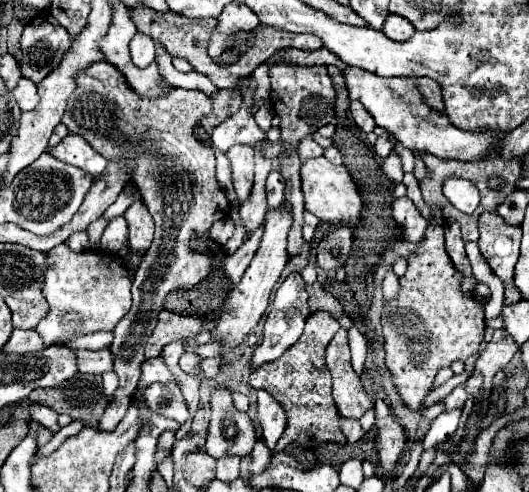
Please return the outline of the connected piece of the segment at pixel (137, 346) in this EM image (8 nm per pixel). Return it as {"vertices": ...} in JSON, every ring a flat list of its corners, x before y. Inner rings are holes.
{"vertices":[[105,61,93,63,93,65,89,65,89,69,83,69,81,73,77,73,77,89,73,91,73,97,69,97,69,101,67,101,65,115,63,115,61,123,71,133,81,135,107,161,125,161,125,159,137,161,137,169,133,171,133,183,141,191,143,201,155,221,153,243,147,249,143,263,135,271,133,289,131,289,133,291,133,307,119,321,119,325,113,331,115,339,113,339,113,345,109,347,109,351,113,353,113,363,115,363,113,371,119,375,119,387,113,395,113,403,109,405,109,409,105,409,105,413,99,421,99,431,113,431,121,423,121,419,125,417,125,413,133,401,133,393,135,393,135,387,137,387,137,381,141,375,141,363,145,361,143,347,157,325,157,315,165,309,165,297,171,291,193,289,199,281,203,281,211,275,210,254,195,253,189,246,193,235,203,237,215,221,227,219,227,215,229,215,229,209,227,209,229,201,225,199,223,191,219,189,219,185,215,181,215,155,213,155,211,147,203,147,193,137,193,127,197,125,197,121,201,117,211,113,211,103,213,103,213,97,205,95,199,89,193,89,193,91,171,89,165,97,155,97,155,99,139,97,133,93,131,87,127,87,123,75,113,65,107,65]]}

